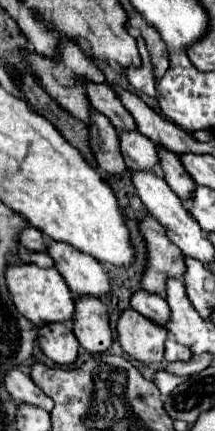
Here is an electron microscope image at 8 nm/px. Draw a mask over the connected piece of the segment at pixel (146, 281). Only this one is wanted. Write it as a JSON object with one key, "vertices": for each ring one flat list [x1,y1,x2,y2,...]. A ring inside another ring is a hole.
{"vertices":[[149,213,143,215,139,233,147,247,147,267,141,277,141,287,151,293,163,293,163,279,167,279,167,275,181,279,185,271,183,253,179,247,169,243,163,227]]}

